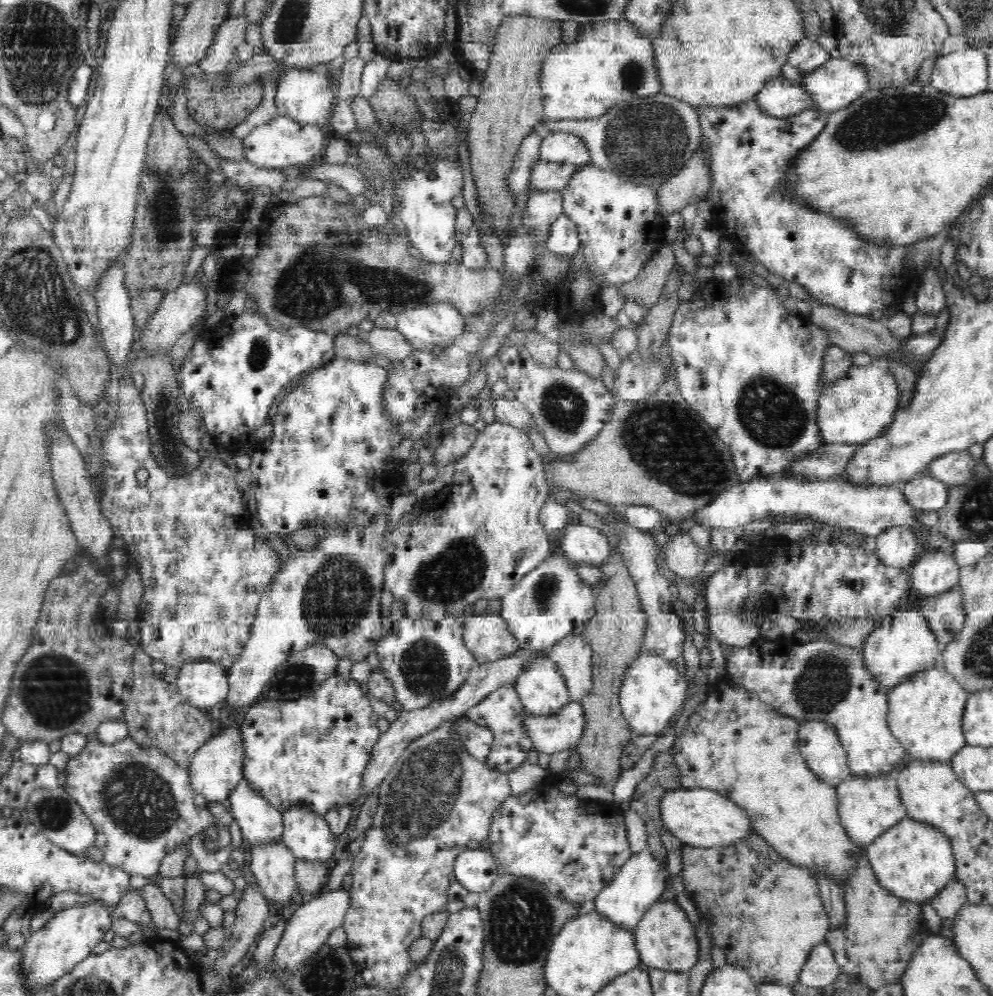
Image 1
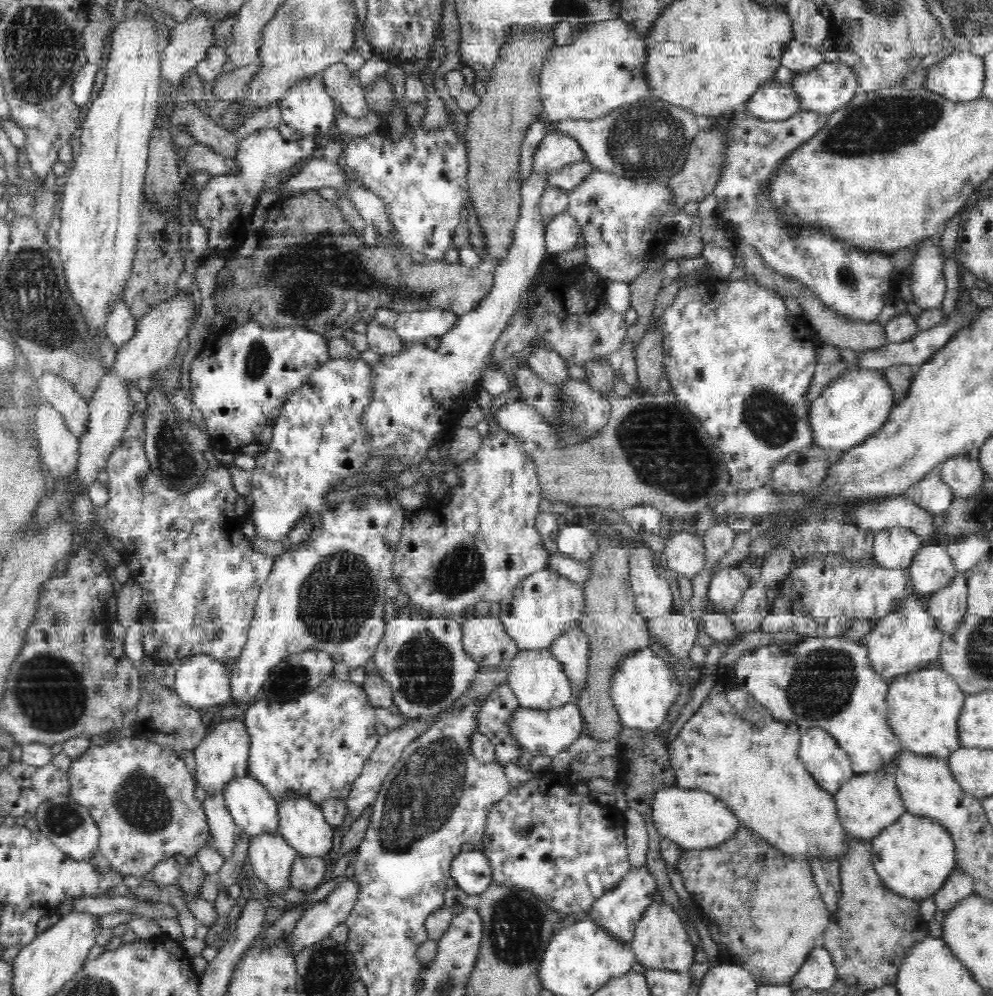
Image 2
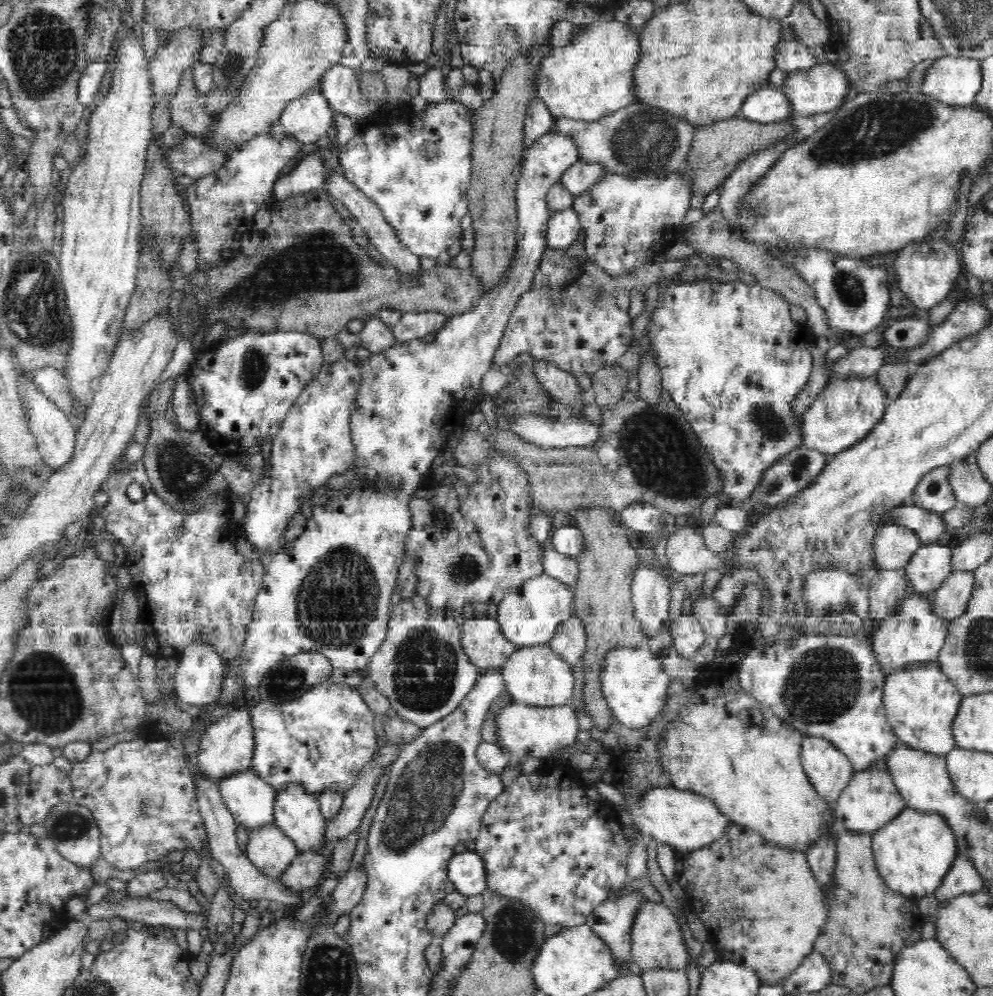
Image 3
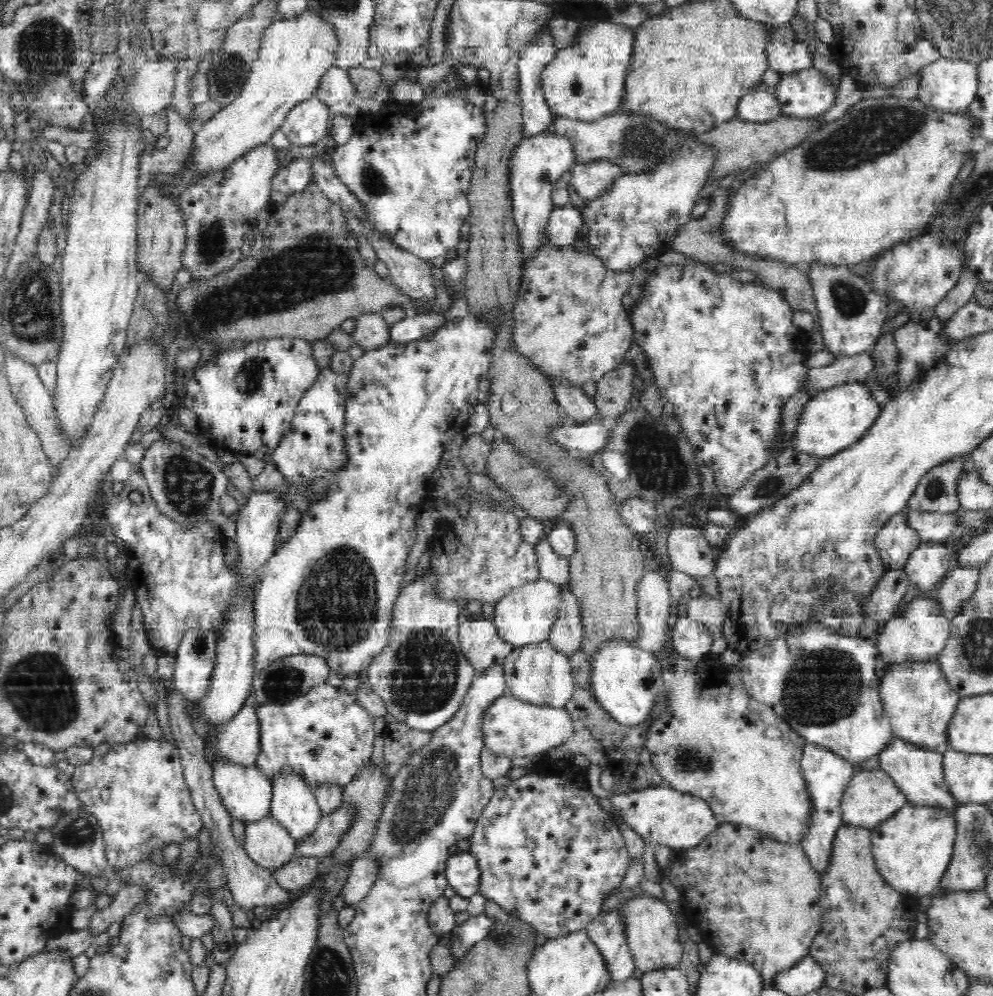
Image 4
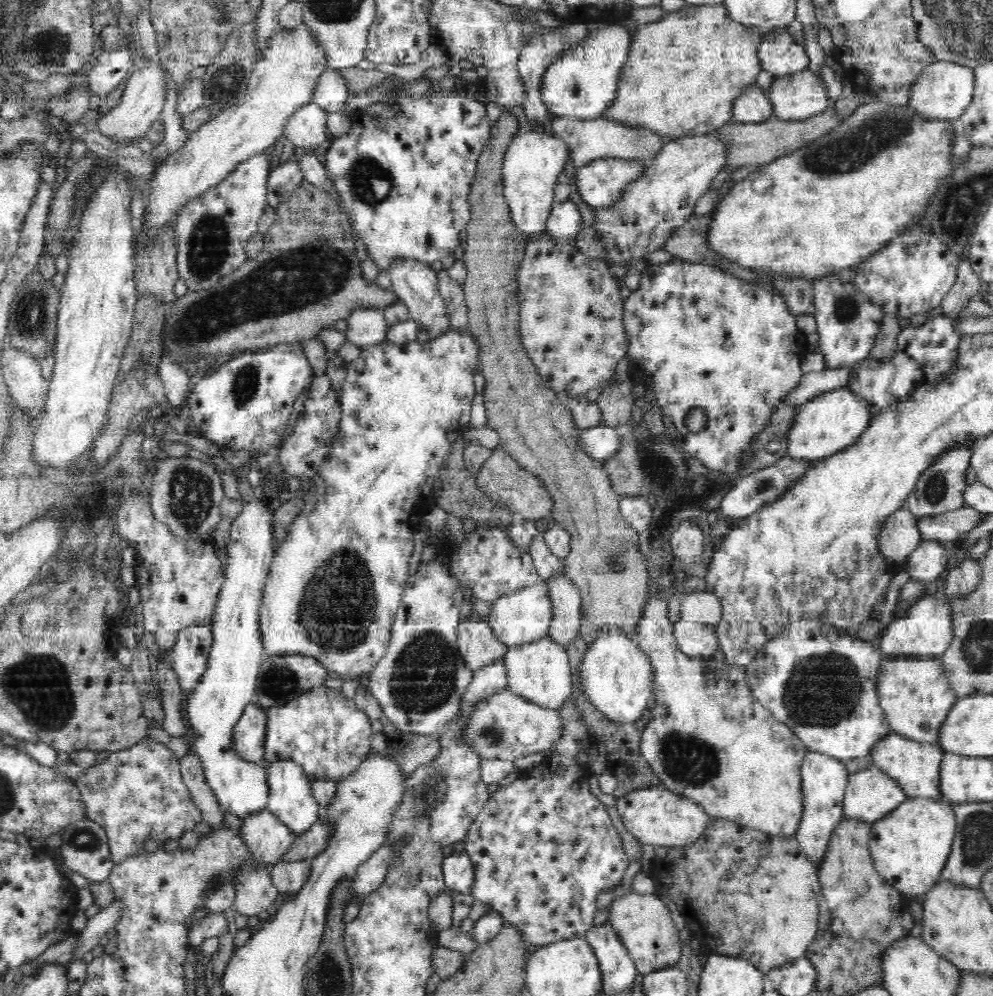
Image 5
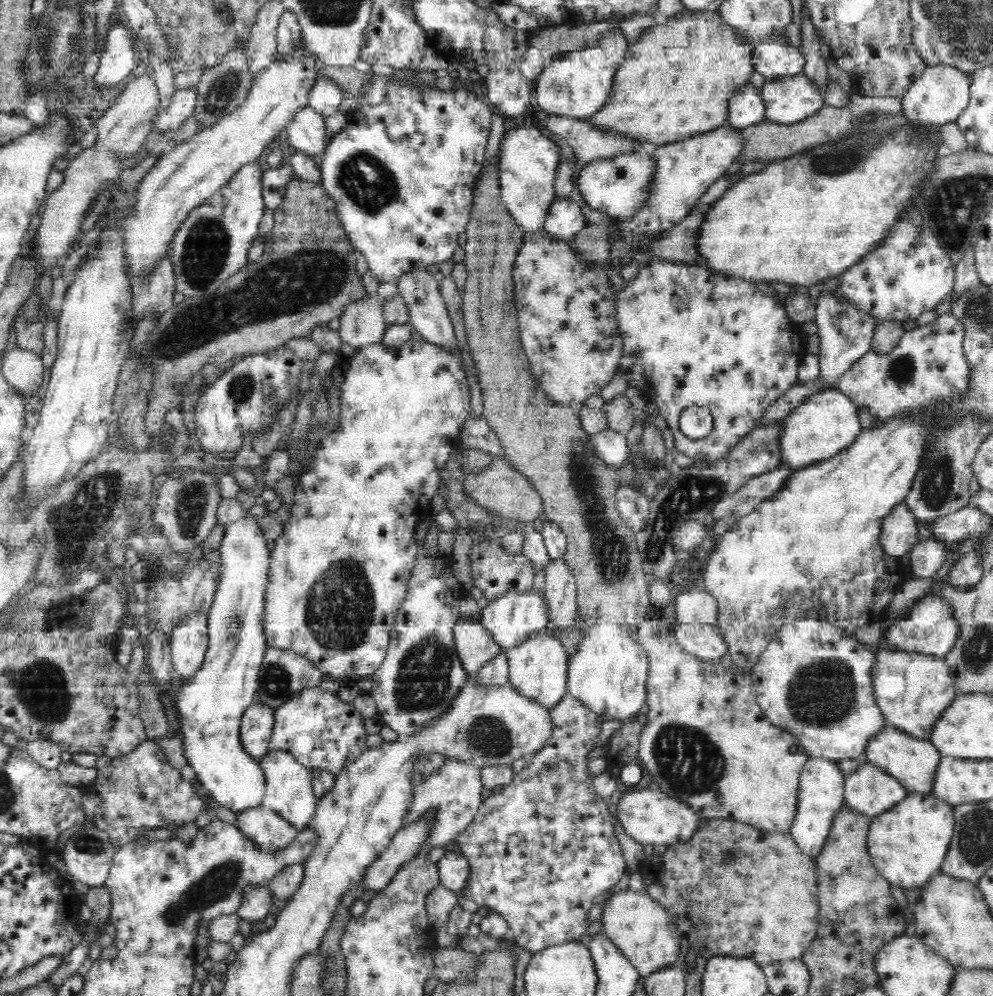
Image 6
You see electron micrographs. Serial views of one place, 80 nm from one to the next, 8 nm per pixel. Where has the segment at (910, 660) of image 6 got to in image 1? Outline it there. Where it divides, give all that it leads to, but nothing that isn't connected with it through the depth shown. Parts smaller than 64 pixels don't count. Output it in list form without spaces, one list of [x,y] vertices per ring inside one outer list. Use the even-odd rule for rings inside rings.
[[[942,666],[919,672],[889,690],[888,726],[914,761],[950,763],[955,754],[967,745],[963,716],[969,693]]]

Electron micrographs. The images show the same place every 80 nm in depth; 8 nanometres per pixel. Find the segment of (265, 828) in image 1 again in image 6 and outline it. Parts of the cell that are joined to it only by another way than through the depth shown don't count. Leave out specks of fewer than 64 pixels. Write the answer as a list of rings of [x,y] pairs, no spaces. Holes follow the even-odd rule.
[[[238,520],[228,523],[220,544],[220,582],[214,601],[207,612],[209,645],[204,664],[194,677],[186,681],[178,690],[172,710],[180,720],[180,736],[186,765],[196,773],[199,783],[210,792],[216,804],[239,813],[262,806],[266,779],[258,761],[244,752],[240,743],[240,724],[244,711],[257,701],[259,674],[266,658],[268,643],[264,634],[265,595],[270,570],[270,548],[266,548],[265,536],[260,532],[256,520]]]

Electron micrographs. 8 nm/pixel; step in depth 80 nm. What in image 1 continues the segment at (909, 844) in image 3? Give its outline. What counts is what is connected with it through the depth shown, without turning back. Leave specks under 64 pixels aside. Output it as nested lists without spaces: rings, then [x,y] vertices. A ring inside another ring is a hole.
[[[908,817],[864,846],[864,856],[882,888],[894,897],[919,904],[930,902],[955,876],[955,856],[950,841],[938,829]]]

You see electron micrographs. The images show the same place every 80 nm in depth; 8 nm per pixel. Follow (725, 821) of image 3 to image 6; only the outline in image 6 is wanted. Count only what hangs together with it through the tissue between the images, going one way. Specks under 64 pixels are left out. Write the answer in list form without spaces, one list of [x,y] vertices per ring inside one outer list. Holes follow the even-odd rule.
[[[656,784],[634,790],[622,795],[617,805],[617,819],[622,824],[626,834],[631,836],[638,843],[678,845],[690,840],[699,828],[699,822],[703,819],[696,812],[695,808],[688,807],[688,804],[678,799],[670,798]]]

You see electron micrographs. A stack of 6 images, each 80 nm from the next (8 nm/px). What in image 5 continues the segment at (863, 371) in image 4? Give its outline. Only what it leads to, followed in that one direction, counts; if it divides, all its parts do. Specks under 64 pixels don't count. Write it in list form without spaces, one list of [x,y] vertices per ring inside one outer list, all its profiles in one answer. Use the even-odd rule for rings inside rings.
[[[855,364],[844,366],[844,368],[836,368],[836,370],[824,368],[820,372],[808,372],[800,379],[798,388],[792,393],[788,393],[783,398],[783,402],[786,404],[803,405],[823,392],[846,387],[854,371]]]

